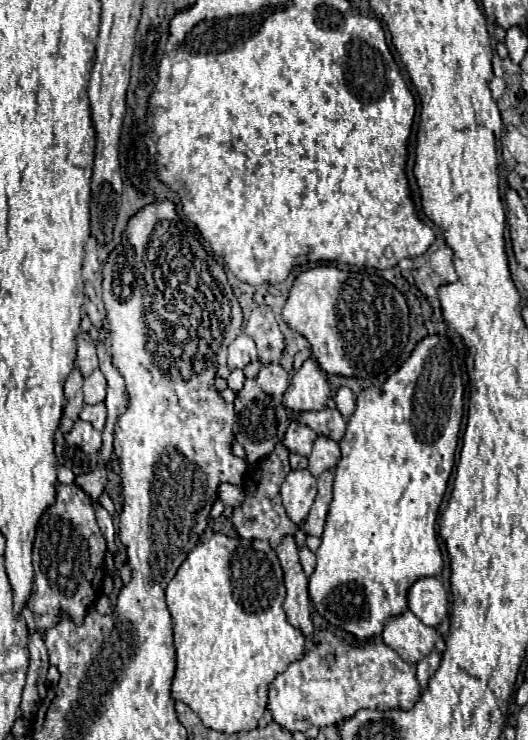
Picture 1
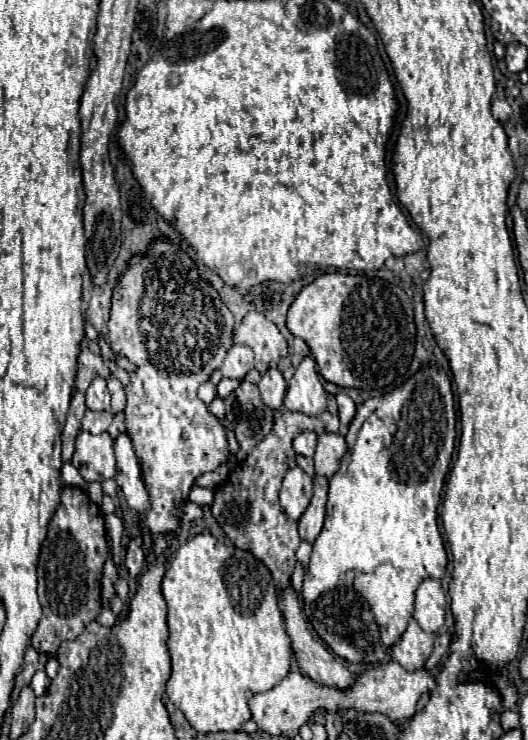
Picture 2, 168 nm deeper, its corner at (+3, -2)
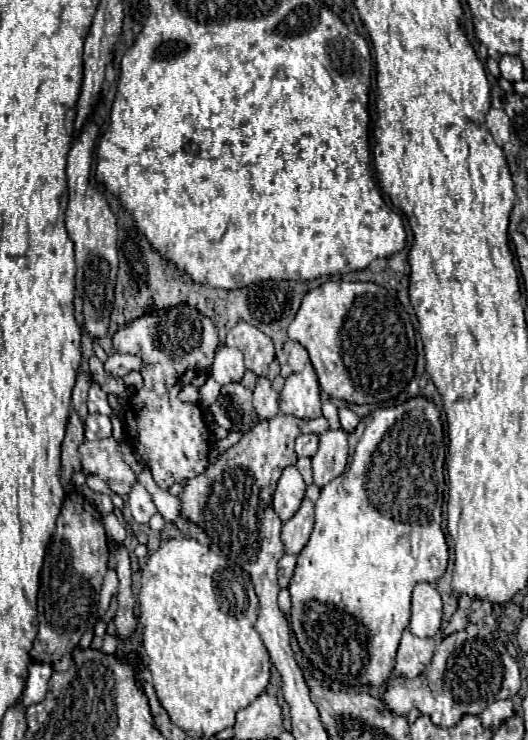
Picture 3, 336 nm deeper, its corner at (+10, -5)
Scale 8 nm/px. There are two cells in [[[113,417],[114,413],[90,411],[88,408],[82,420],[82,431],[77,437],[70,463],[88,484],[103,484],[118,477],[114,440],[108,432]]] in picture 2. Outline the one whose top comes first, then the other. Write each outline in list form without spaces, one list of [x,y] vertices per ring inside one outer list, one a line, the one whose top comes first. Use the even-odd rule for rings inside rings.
[[[88,408],[82,420],[82,430],[89,431],[93,435],[108,432],[113,417],[114,413],[108,411],[90,411]]]
[[[89,431],[79,432],[75,451],[70,463],[78,469],[81,477],[88,482],[103,482],[118,477],[114,440],[109,432],[93,435]]]

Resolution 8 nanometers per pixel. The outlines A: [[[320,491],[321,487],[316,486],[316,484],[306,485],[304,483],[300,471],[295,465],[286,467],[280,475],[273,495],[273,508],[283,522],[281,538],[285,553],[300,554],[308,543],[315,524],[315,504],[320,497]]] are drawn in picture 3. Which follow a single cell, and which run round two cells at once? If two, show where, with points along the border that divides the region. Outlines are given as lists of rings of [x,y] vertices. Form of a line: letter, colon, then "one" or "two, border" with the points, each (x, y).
A: two, border (307, 485), (299, 507), (283, 523)

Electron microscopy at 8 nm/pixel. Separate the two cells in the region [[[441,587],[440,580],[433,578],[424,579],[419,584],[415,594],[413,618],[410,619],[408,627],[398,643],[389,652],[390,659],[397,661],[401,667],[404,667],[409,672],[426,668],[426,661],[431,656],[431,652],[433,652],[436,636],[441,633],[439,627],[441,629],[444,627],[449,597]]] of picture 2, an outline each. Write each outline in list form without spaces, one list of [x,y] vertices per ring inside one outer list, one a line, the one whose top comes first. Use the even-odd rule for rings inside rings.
[[[424,579],[415,594],[413,618],[426,633],[439,635],[445,624],[449,597],[441,587],[440,580]]]
[[[411,618],[405,633],[390,650],[390,659],[397,661],[409,672],[426,668],[426,661],[433,652],[436,636],[423,631],[415,618]]]

